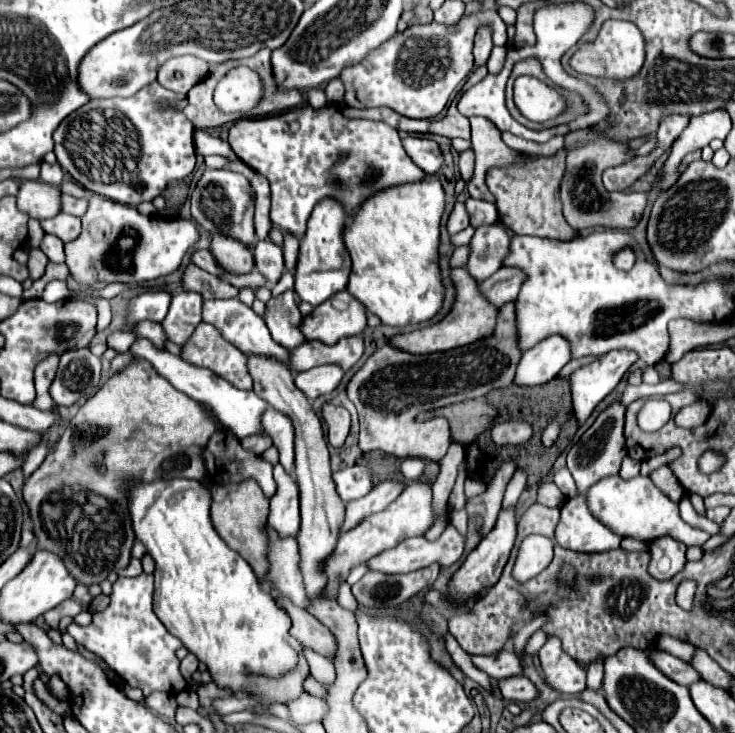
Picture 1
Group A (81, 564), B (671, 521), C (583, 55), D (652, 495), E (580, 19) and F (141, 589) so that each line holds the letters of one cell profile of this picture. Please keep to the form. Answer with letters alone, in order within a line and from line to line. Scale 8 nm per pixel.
A
B D
C
E
F

